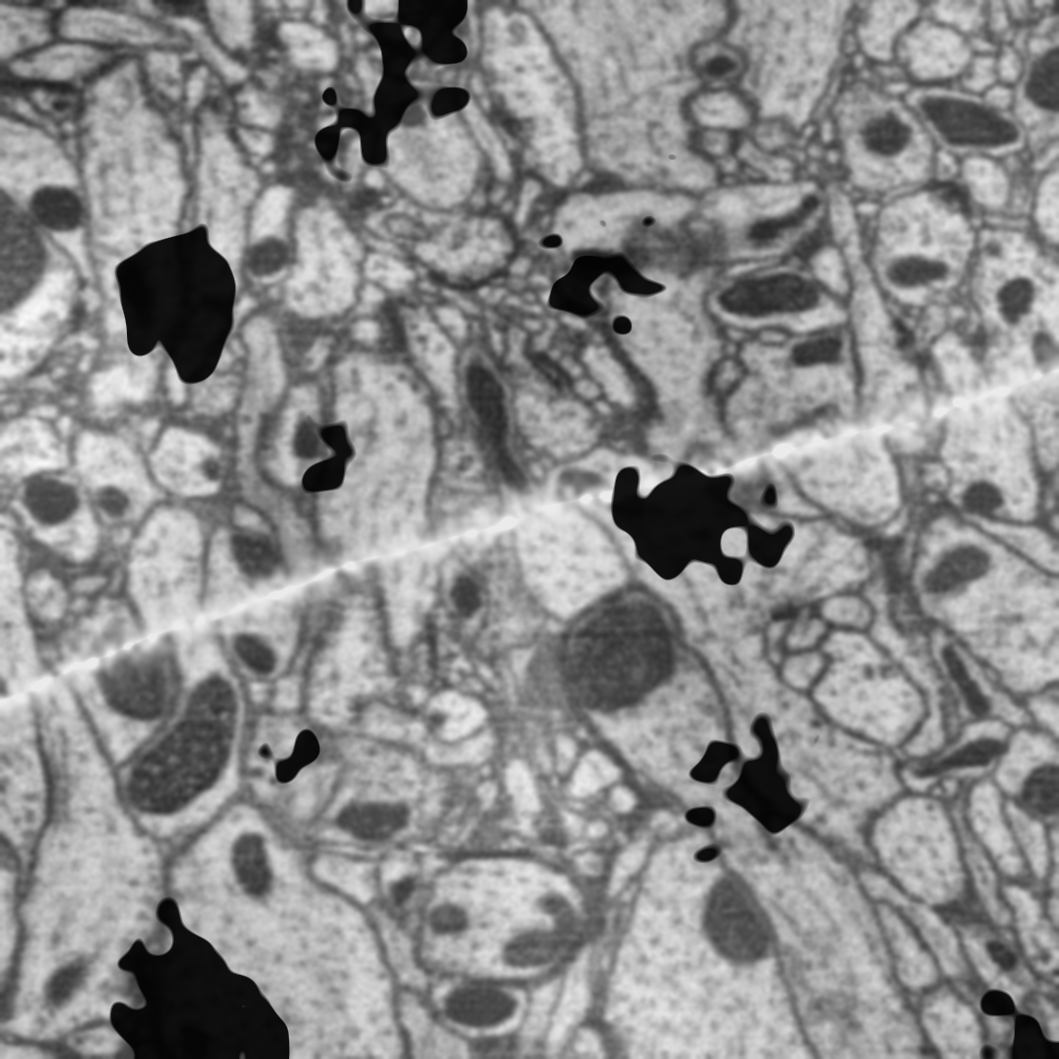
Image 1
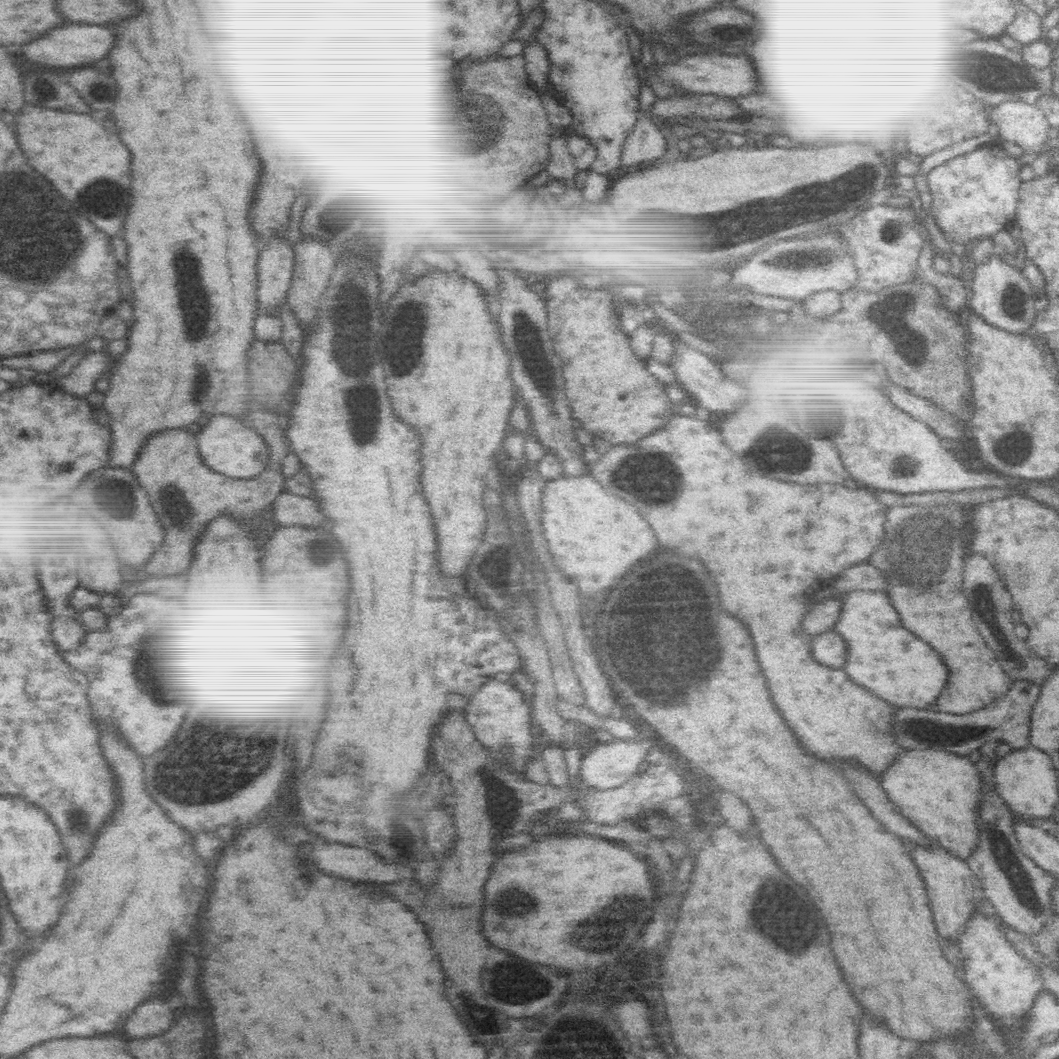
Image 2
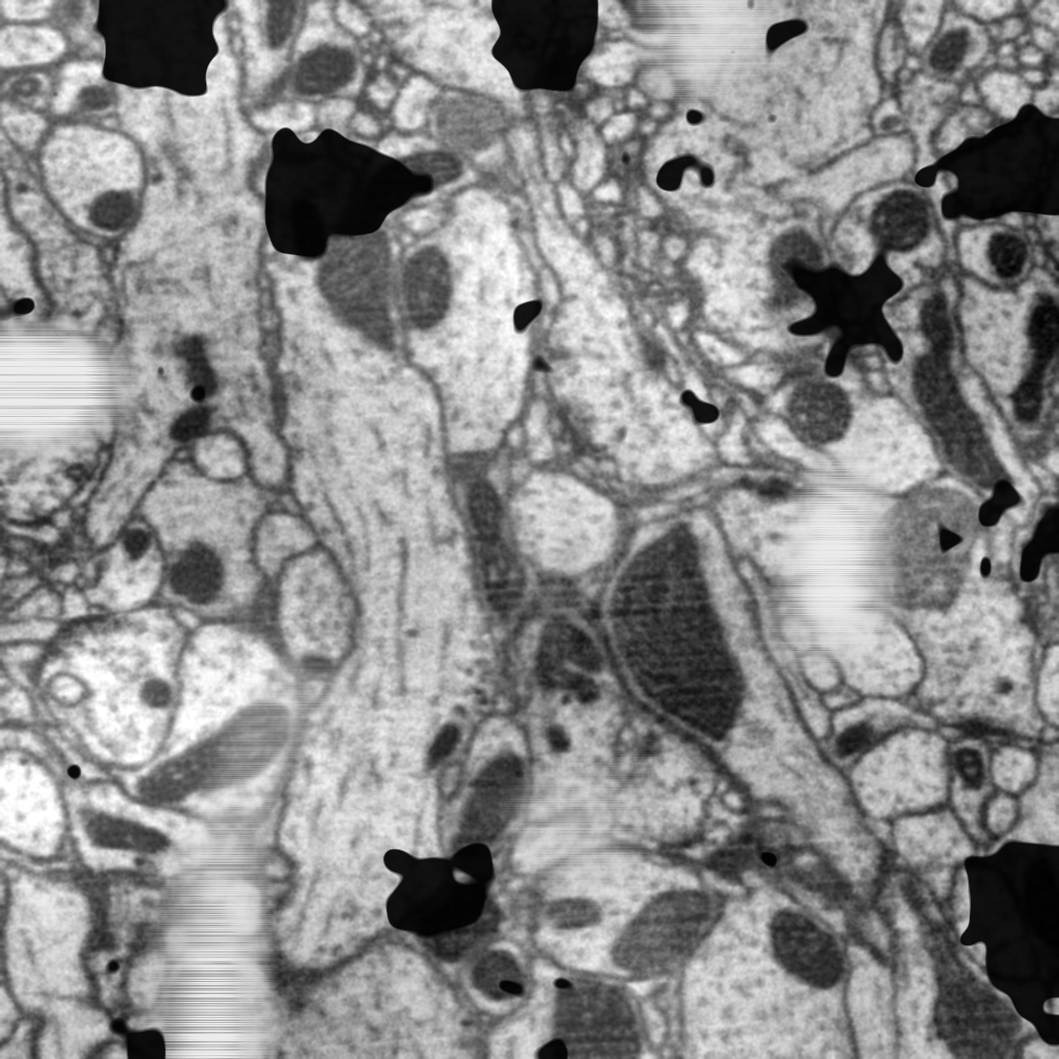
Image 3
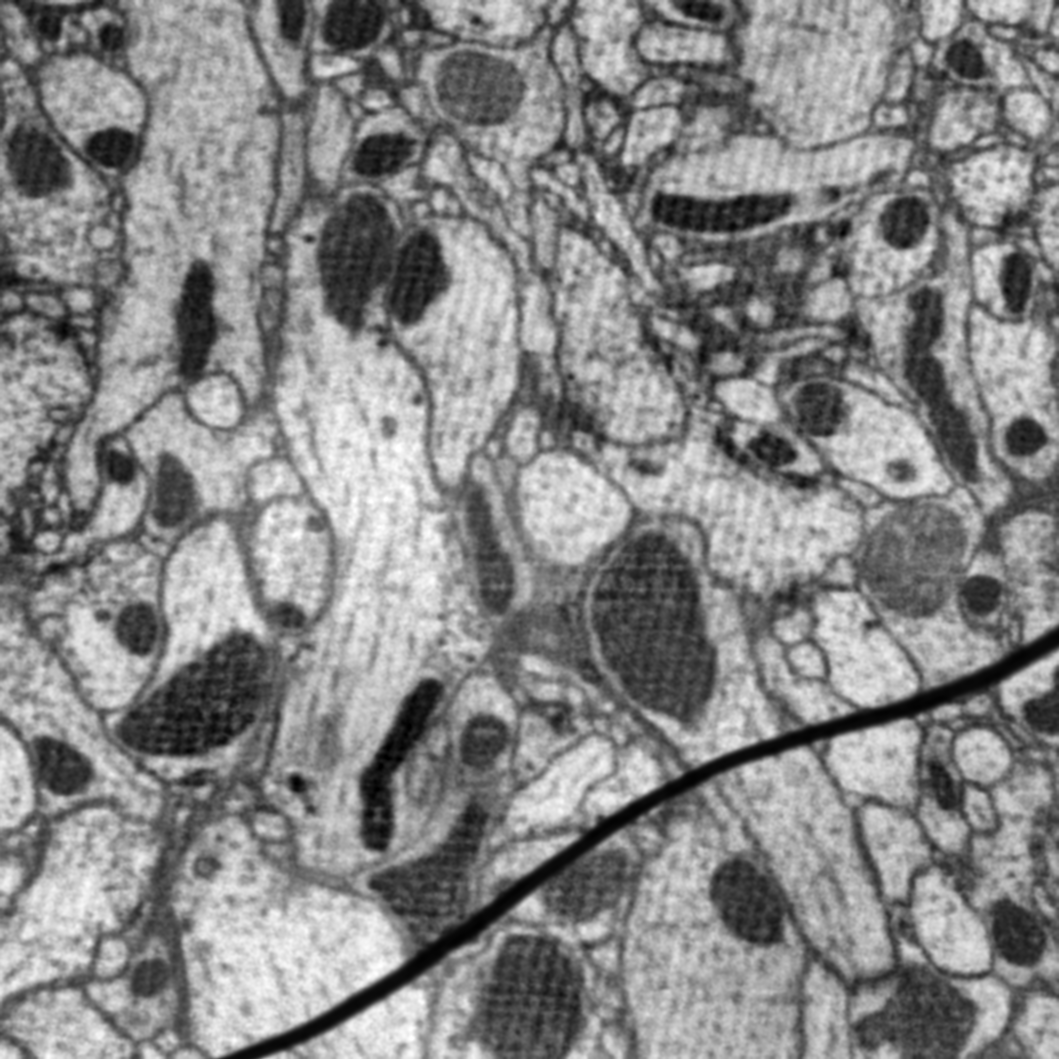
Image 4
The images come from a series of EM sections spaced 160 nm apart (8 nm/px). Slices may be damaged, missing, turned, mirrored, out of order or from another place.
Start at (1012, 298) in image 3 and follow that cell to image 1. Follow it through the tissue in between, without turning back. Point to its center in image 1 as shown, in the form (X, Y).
(989, 449)

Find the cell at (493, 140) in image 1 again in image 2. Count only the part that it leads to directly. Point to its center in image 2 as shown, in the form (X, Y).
(562, 167)

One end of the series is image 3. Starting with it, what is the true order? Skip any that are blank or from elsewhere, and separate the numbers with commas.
3, 4, 2, 1

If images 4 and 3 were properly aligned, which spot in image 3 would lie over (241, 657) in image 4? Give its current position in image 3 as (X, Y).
(263, 701)

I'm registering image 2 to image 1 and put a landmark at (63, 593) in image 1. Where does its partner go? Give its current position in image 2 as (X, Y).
(119, 575)

